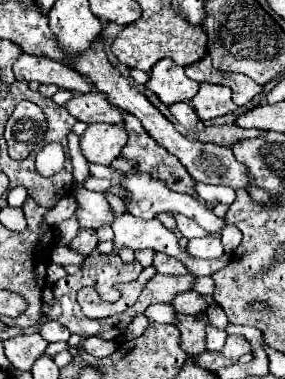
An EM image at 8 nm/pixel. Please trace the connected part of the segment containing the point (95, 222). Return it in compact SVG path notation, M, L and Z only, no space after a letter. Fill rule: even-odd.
M80 190L78 198L78 222L82 228L100 228L100 226L112 226L114 214L112 206L104 198L104 194L96 194L90 190Z

